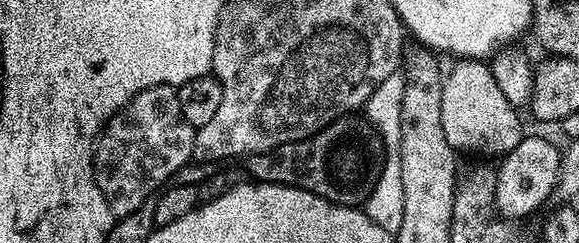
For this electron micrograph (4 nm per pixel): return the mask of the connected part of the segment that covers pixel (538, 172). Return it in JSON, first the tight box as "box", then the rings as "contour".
{"box":[494,136,562,220],"contour":[[[523,136],[516,148],[497,163],[494,176],[494,209],[507,220],[526,218],[541,208],[558,187],[562,150],[546,138]]]}

